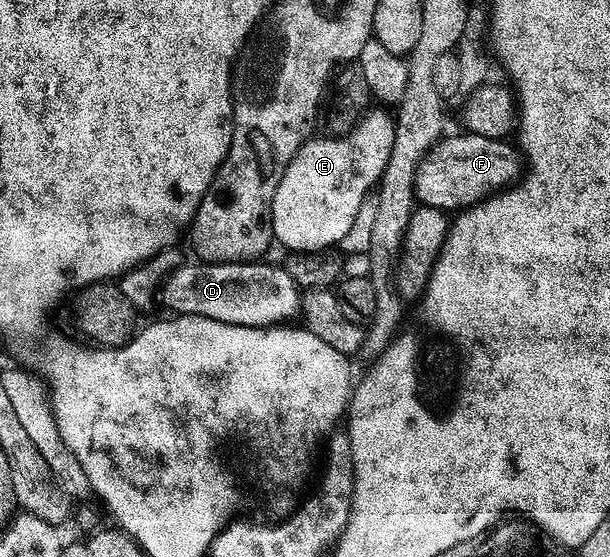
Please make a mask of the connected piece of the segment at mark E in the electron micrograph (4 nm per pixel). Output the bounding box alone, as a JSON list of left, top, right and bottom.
[271,111,395,252]

